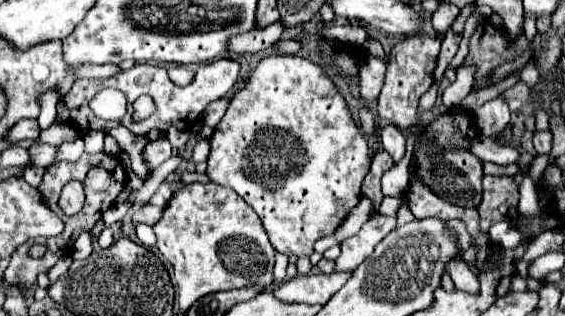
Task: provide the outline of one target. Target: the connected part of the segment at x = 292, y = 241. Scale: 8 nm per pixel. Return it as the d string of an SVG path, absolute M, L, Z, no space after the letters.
M271 55L259 61L245 89L237 91L211 135L207 175L213 183L237 191L259 215L269 241L285 255L311 255L313 243L333 235L361 199L361 183L371 165L369 145L351 119L347 103L333 81L311 61Z

